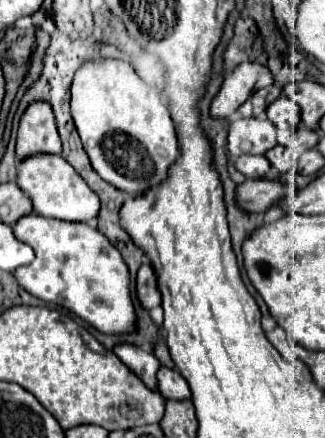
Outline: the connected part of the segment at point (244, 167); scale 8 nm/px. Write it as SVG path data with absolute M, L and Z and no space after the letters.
M242 155L234 161L234 167L248 179L262 179L266 177L270 163L264 155Z

